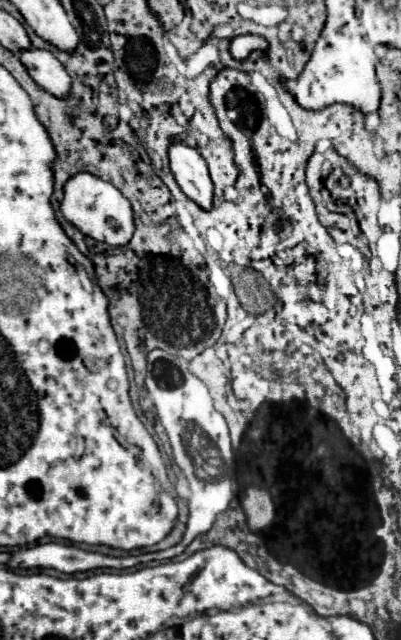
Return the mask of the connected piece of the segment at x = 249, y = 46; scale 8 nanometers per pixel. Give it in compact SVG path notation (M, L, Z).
M242 35L242 37L232 39L232 43L230 43L230 53L240 61L246 59L248 53L254 49L266 51L266 45L262 45L262 37L258 37L258 35Z

